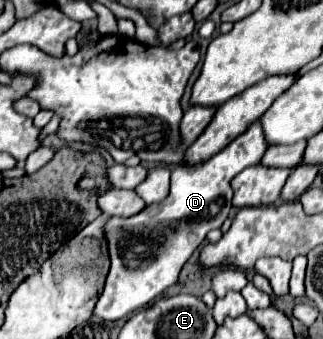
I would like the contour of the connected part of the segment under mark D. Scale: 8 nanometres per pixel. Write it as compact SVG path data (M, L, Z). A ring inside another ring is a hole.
M253 122L241 136L237 136L227 148L217 152L213 158L199 166L177 166L171 172L171 192L163 202L145 206L139 214L129 218L109 216L103 226L111 270L105 282L105 290L99 296L93 318L99 322L119 320L145 304L149 304L155 296L159 296L165 288L173 286L179 278L183 264L197 250L197 246L205 240L205 234L213 228L221 228L231 210L233 190L229 182L247 166L255 166L263 152L267 150L267 142L259 122ZM131 250L147 252L157 250L151 260L143 260L137 268L131 268Z

